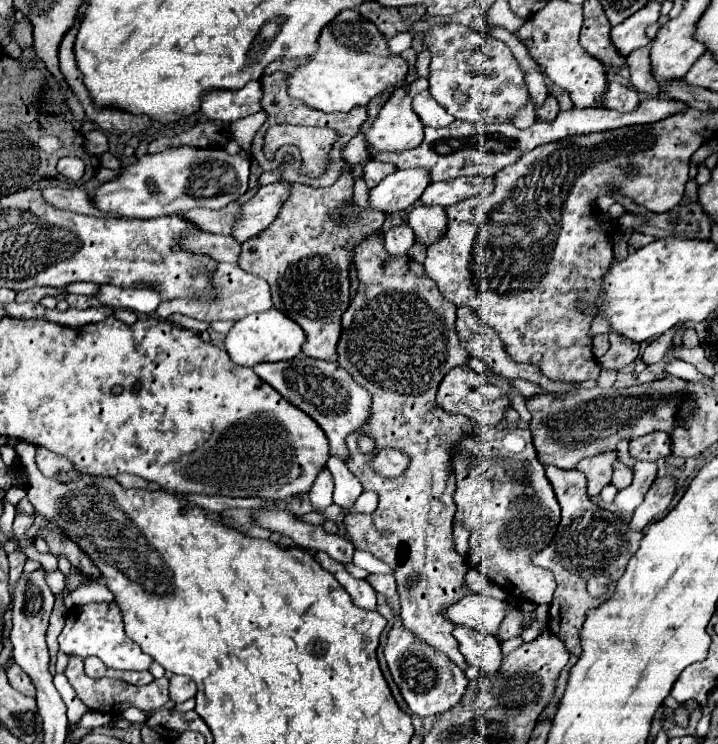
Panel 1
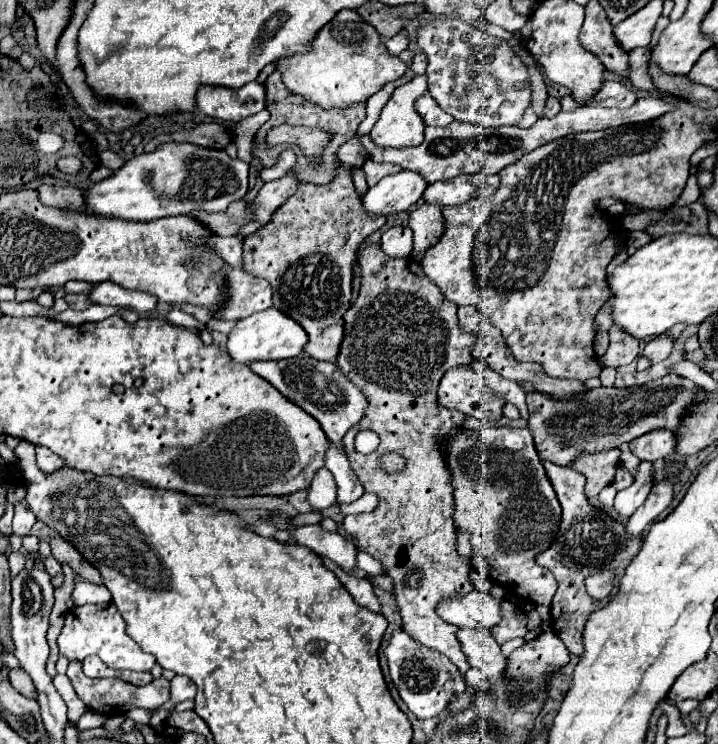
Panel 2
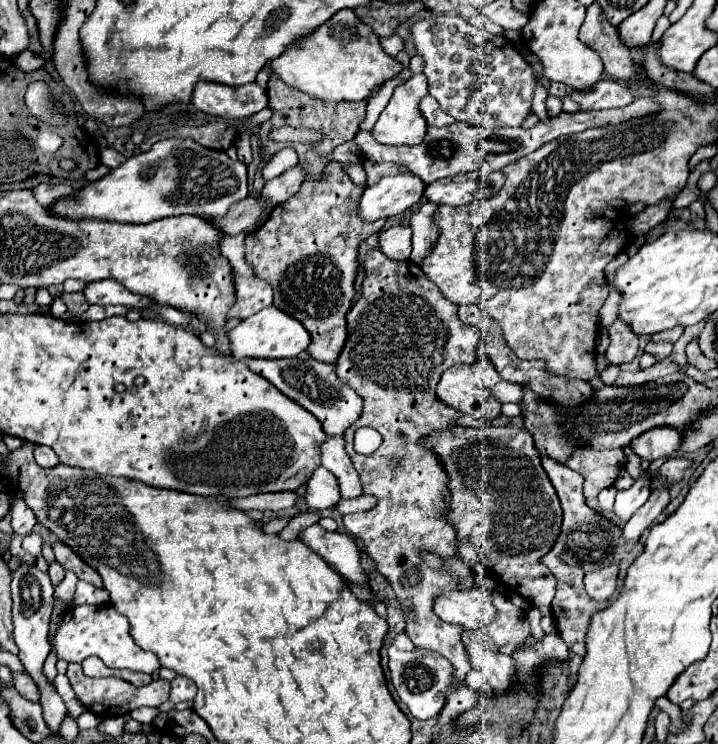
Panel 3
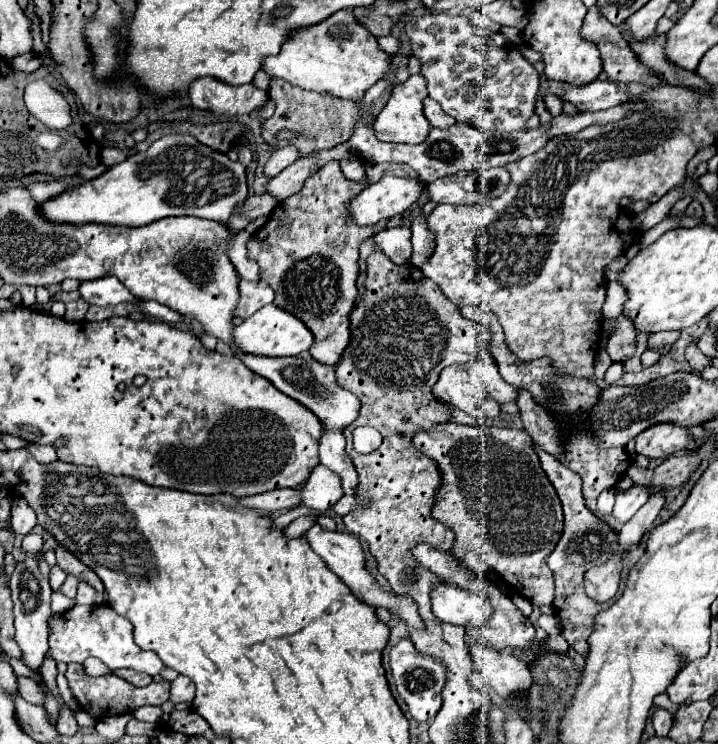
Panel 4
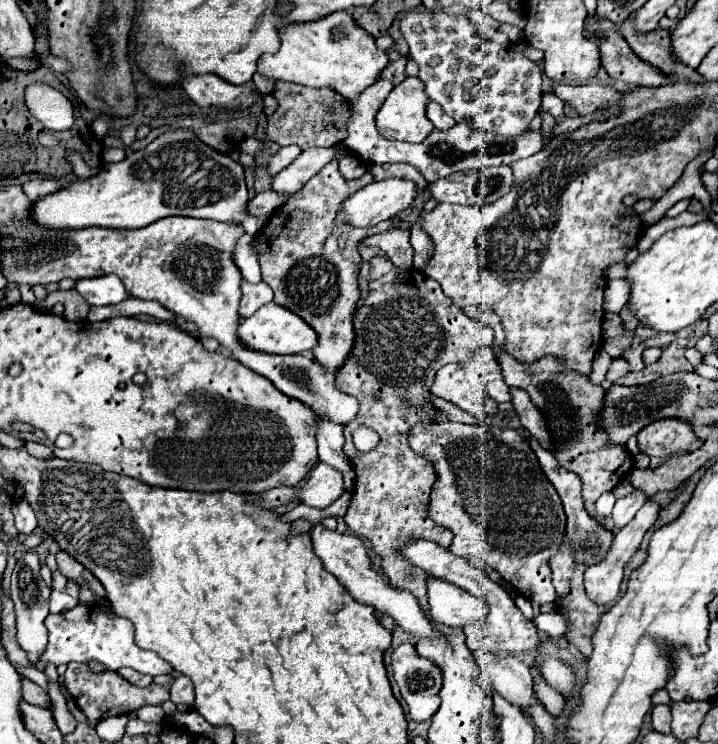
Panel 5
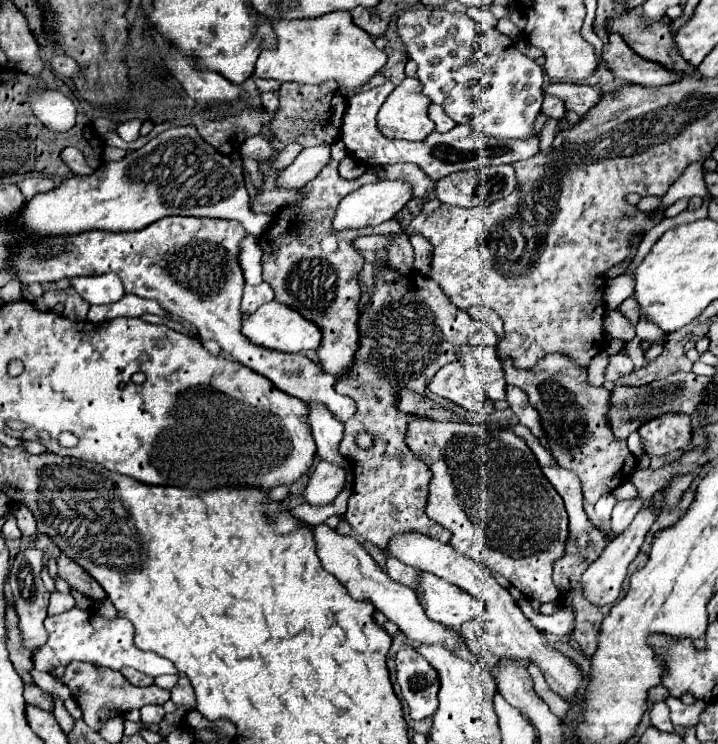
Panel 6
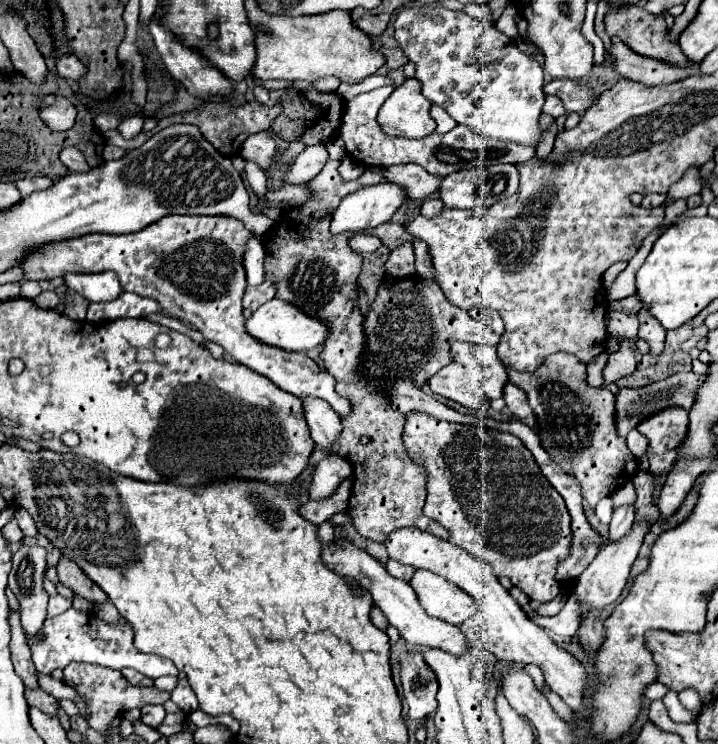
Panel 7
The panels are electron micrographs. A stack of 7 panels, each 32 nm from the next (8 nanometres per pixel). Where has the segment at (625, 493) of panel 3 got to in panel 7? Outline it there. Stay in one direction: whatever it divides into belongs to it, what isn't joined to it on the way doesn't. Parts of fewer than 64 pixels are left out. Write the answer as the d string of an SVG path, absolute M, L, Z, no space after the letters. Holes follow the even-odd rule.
M620 506L614 510L612 522L610 522L610 532L608 532L608 542L622 540L628 534L628 528L632 528L634 522L634 506Z

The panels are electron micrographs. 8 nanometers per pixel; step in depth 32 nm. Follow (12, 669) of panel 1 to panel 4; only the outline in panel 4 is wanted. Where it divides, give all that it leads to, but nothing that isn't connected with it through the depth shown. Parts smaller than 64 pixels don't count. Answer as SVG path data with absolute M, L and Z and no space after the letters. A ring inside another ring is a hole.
M18 676L18 692L20 696L26 700L26 702L32 702L32 704L44 704L44 688L38 686L34 680L30 678L24 678L24 676Z

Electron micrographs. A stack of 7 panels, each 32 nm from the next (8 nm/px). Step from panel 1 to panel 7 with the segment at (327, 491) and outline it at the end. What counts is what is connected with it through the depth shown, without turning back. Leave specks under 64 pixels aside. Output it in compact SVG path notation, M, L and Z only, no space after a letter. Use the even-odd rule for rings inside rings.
M326 456L324 460L318 462L316 466L316 472L312 476L312 484L308 488L310 492L310 498L312 500L322 500L322 498L328 498L336 488L338 484L348 478L352 474L352 464L348 458L344 456Z

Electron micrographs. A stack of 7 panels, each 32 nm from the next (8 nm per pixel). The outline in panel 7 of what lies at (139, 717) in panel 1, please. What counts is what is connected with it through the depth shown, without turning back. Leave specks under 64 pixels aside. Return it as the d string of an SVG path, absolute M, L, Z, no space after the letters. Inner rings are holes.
M156 704L144 706L142 708L142 722L152 728L160 728L160 724L164 722L164 706L156 706Z

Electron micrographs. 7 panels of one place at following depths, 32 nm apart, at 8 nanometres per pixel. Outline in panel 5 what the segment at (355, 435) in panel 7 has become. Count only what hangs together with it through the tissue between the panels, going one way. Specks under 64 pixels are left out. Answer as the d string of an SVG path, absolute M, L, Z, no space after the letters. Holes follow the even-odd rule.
M374 256L370 264L370 294L354 316L354 350L336 374L336 388L356 396L360 404L356 418L344 428L344 454L352 460L356 473L352 502L344 522L356 536L366 538L376 554L382 556L380 568L388 580L398 588L410 590L418 598L422 610L428 612L426 572L402 560L396 554L396 548L408 538L426 538L450 546L452 532L428 518L426 508L436 474L432 464L410 450L406 440L412 424L432 422L434 412L404 410L404 398L410 398L412 404L424 404L424 400L430 398L430 392L422 392L422 386L410 386L408 382L428 382L430 390L434 376L442 366L462 362L464 354L472 354L480 346L492 346L494 332L490 326L464 316L464 312L444 296L440 284L432 282L420 270L400 270L382 256ZM360 426L372 428L380 436L378 446L370 452L356 450L352 442L352 432Z

